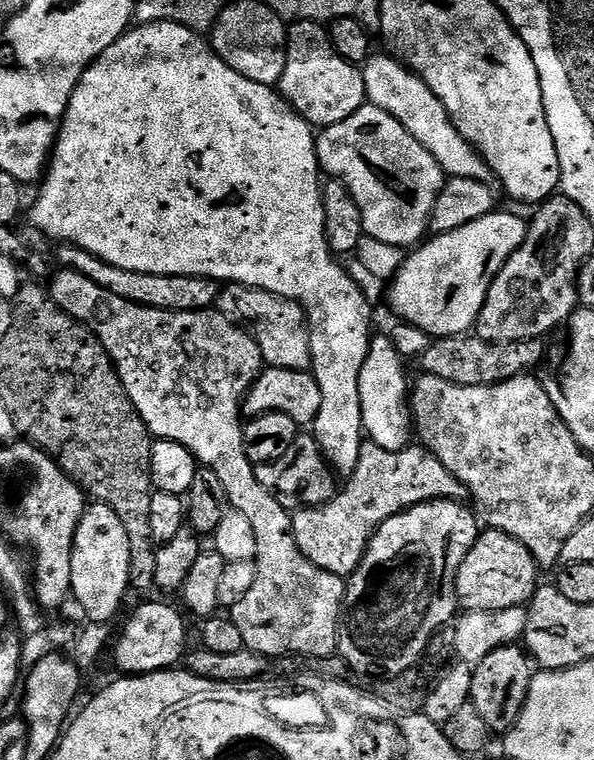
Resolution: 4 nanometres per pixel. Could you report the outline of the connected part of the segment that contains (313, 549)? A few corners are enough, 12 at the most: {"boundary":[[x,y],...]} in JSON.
{"boundary":[[366,442],[320,508],[293,515],[298,550],[347,578],[382,522],[464,487],[423,446]]}

